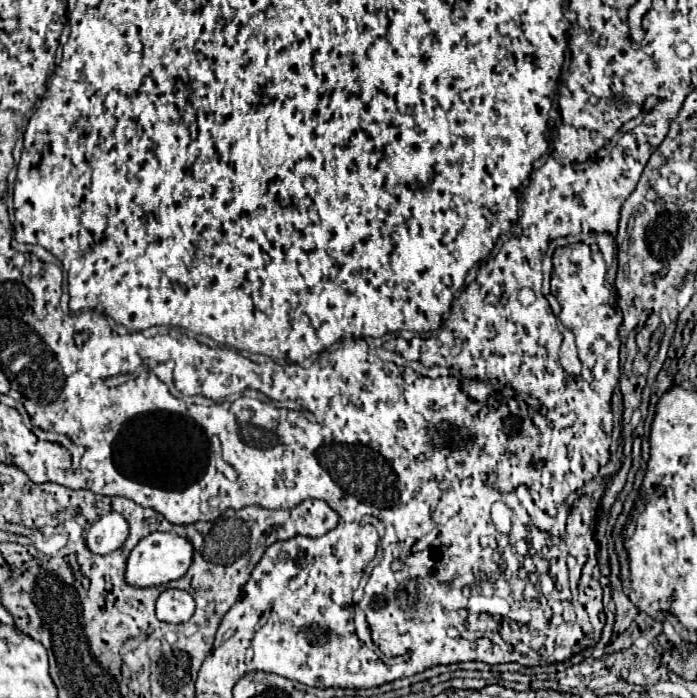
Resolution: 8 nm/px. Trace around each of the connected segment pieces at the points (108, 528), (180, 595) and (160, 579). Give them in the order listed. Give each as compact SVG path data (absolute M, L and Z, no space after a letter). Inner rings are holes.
M119 512L101 516L87 532L87 546L95 554L109 554L123 546L129 536L129 524Z
M165 590L157 600L157 618L169 624L187 622L195 612L195 600L185 590Z
M151 532L143 540L139 540L139 544L131 550L131 556L127 560L125 578L129 584L135 584L139 588L159 586L159 584L167 584L167 582L183 578L185 572L189 570L191 562L193 562L191 540L177 536L177 534L171 534L171 532Z

